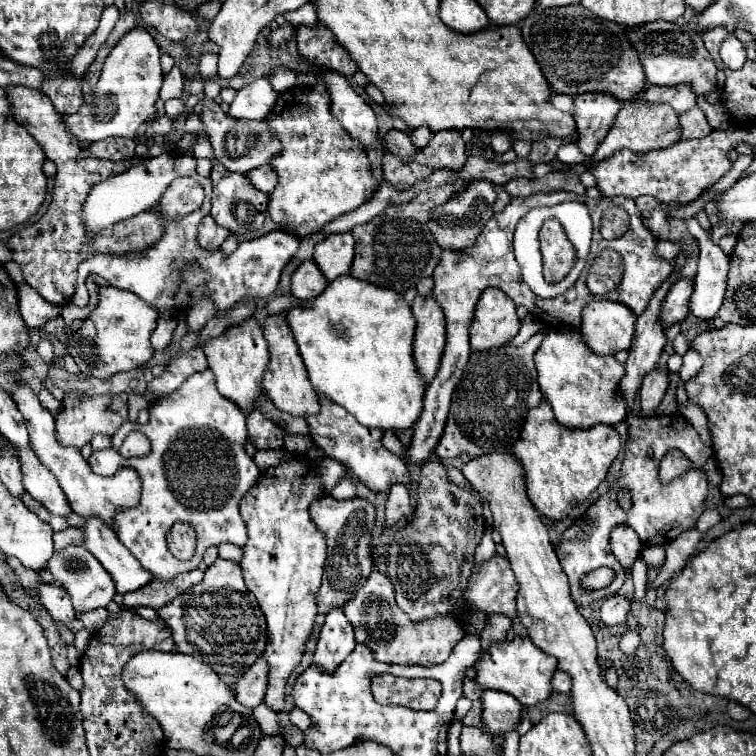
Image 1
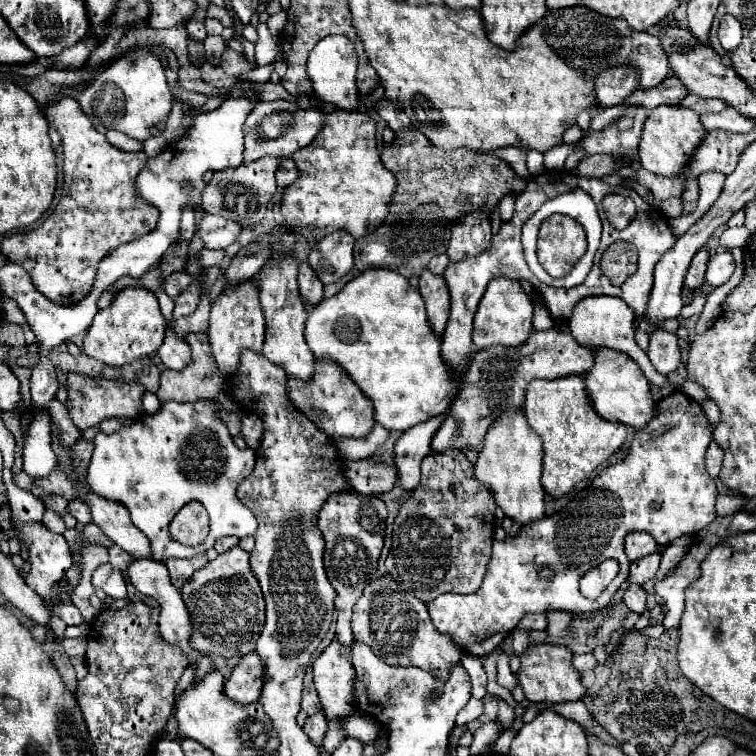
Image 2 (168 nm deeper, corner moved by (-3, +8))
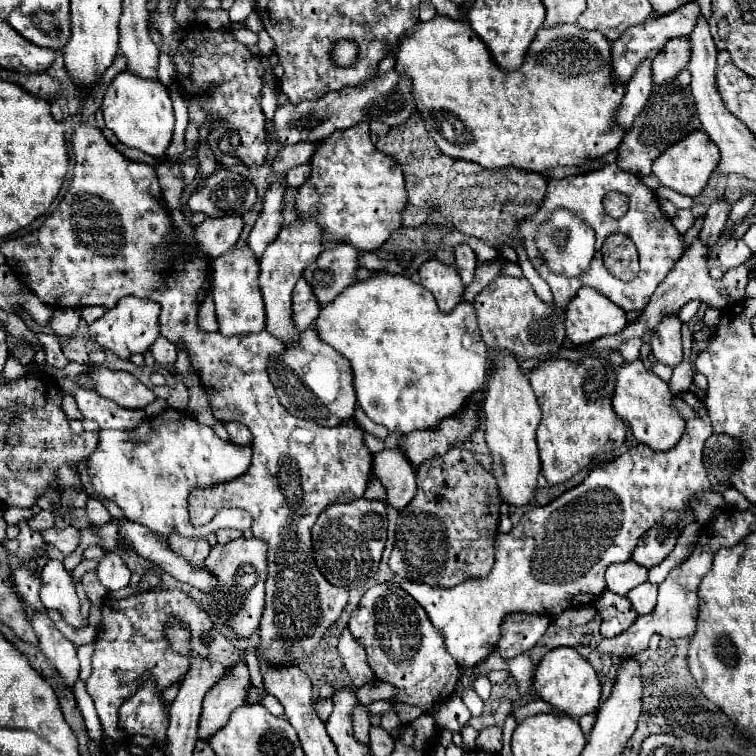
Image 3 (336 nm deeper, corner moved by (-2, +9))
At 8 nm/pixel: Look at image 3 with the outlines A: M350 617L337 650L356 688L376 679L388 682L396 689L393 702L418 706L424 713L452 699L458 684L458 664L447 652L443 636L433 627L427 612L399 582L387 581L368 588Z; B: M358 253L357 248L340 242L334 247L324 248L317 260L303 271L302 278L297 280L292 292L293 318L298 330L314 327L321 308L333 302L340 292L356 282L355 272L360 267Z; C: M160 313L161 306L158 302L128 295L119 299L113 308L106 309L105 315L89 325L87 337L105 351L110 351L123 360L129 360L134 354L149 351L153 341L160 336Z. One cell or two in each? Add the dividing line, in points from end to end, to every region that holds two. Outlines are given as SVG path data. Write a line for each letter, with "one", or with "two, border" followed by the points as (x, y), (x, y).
A: two, border (348, 627), (352, 636), (364, 648), (366, 661), (376, 678)
B: two, border (302, 276), (312, 289), (316, 301), (322, 306)
C: one

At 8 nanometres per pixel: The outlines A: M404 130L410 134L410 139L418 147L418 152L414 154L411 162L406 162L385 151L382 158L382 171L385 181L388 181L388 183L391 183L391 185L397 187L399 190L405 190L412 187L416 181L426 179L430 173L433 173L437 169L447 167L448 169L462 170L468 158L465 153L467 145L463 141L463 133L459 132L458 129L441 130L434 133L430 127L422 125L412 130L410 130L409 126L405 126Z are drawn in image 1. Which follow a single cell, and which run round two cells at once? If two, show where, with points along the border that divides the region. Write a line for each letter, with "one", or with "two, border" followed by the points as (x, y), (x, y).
A: two, border (434, 133), (429, 143), (418, 150)

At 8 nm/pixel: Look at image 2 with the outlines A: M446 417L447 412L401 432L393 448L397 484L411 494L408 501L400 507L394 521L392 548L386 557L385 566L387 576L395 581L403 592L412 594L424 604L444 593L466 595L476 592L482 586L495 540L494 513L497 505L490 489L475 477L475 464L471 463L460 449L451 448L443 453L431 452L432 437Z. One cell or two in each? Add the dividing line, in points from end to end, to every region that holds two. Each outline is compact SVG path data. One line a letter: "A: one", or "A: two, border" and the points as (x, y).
A: two, border (431, 452), (421, 461), (419, 481), (411, 492)

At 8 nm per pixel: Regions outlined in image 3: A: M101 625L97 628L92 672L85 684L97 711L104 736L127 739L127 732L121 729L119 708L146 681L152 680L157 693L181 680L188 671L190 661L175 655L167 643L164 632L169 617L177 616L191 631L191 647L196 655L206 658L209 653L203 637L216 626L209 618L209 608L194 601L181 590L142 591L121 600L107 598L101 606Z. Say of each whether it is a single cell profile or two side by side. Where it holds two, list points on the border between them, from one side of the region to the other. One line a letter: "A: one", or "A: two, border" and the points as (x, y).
A: one

